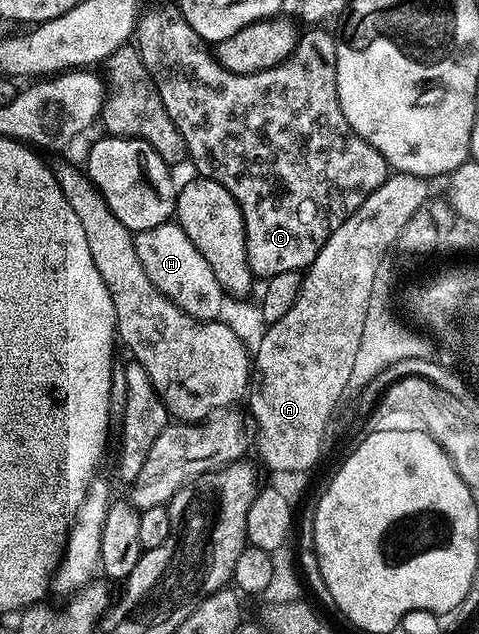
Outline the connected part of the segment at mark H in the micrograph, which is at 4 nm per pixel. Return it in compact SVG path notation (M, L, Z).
M170 220L155 228L147 228L134 233L135 252L139 252L139 260L143 264L143 272L147 272L147 280L167 296L183 312L192 318L211 322L222 317L221 298L223 291L219 280L215 280L215 272L211 272L207 260L199 256L199 248L187 240L187 232Z

